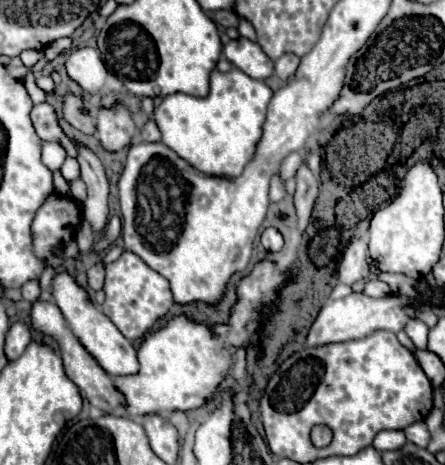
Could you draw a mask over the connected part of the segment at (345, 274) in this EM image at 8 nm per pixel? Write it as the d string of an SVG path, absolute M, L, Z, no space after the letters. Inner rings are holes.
M364 248L364 256L360 256L360 252L356 252L356 256L348 256L348 260L344 260L338 264L338 280L352 286L356 280L364 280L370 274L370 266L364 264L364 268L360 268L360 260L368 258L368 248Z

